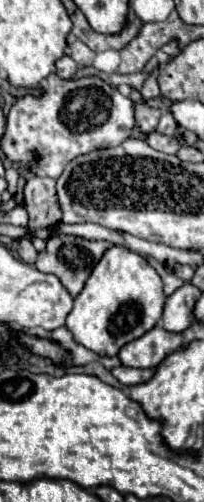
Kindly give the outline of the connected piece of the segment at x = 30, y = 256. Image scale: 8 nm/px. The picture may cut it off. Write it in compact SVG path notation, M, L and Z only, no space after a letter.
M21 239L21 241L19 241L19 257L21 257L25 263L35 263L37 251L35 251L31 239Z

